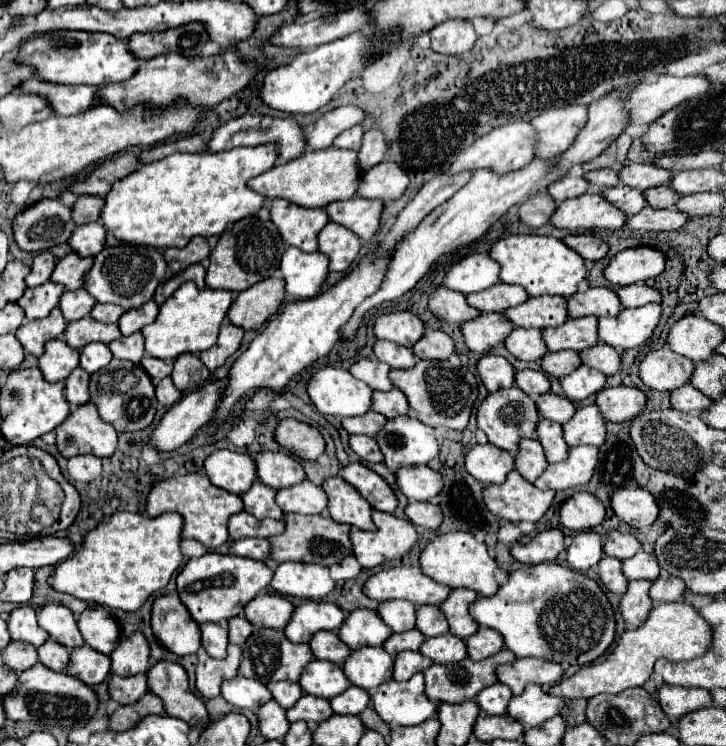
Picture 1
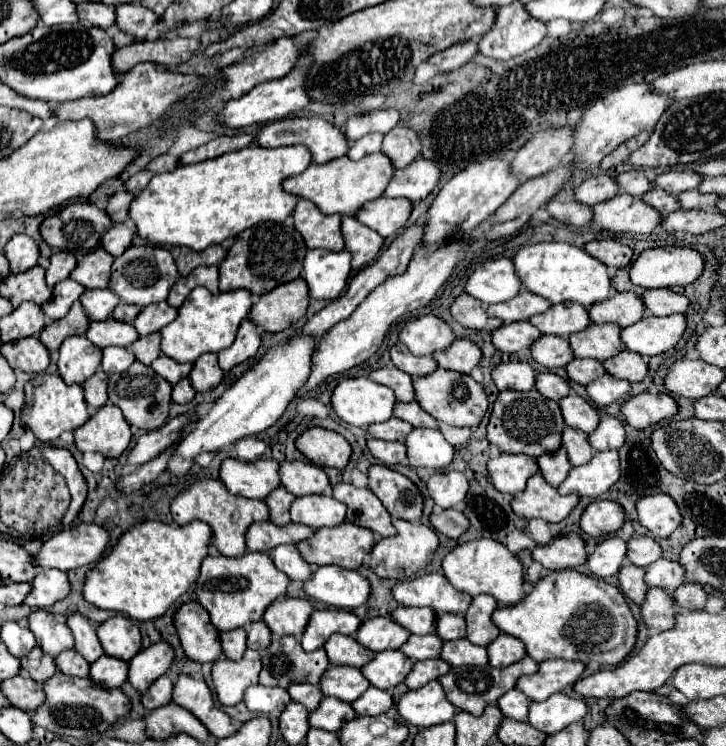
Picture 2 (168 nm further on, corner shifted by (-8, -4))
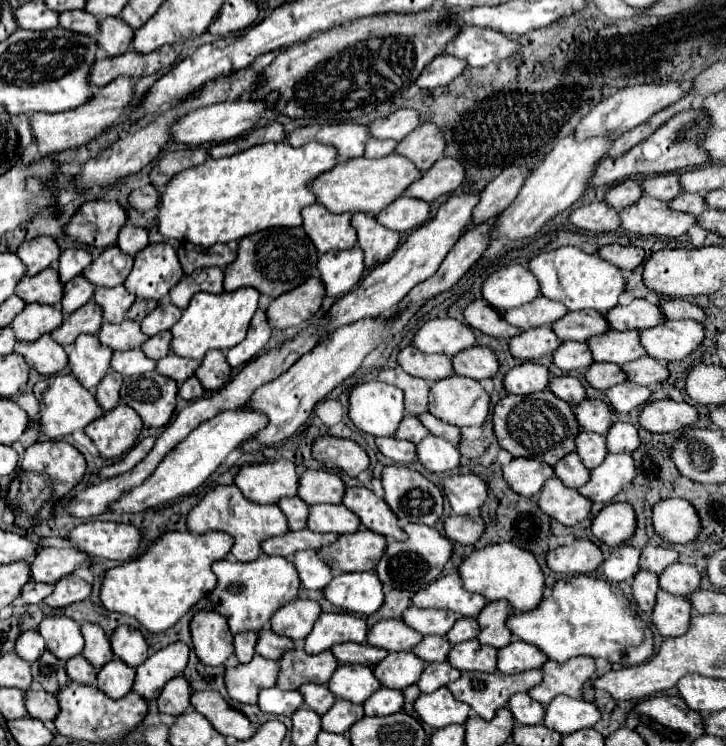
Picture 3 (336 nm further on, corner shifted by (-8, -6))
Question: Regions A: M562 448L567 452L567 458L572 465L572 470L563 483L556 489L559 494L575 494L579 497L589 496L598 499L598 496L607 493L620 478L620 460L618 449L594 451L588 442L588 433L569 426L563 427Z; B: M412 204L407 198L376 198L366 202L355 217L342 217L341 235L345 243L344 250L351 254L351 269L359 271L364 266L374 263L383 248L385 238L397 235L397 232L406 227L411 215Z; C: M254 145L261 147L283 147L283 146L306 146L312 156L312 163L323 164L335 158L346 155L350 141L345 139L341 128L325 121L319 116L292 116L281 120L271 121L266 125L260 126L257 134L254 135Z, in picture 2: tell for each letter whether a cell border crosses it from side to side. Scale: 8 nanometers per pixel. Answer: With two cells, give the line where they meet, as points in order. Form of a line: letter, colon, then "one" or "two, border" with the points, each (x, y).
A: two, border (594, 451), (588, 461), (572, 467)
B: two, border (353, 217), (374, 229), (384, 239)
C: one

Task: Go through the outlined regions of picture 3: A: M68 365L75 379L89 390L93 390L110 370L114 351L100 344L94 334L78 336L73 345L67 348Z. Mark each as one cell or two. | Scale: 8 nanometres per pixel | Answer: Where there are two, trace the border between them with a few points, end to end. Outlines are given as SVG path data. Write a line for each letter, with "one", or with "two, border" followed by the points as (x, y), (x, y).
A: one

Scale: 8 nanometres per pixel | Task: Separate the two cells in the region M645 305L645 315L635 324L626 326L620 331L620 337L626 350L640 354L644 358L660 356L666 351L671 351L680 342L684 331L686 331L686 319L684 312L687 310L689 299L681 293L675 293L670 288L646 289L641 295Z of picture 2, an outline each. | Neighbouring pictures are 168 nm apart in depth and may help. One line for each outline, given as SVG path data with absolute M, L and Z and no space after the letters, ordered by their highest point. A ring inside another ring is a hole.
M670 288L646 289L641 295L645 314L650 316L670 316L674 313L684 313L689 303L689 299L681 293L675 293Z
M684 313L662 317L645 314L635 324L622 328L620 337L626 350L649 359L673 350L680 342L684 331L686 331Z

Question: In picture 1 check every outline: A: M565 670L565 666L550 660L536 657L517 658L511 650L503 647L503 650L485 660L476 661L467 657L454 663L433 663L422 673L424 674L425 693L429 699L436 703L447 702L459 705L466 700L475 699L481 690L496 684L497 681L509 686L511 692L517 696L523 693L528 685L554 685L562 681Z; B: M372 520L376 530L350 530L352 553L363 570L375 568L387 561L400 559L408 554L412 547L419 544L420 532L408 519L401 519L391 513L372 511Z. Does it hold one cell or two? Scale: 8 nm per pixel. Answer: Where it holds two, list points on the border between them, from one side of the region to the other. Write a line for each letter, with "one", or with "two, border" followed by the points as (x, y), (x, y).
A: two, border (518, 658), (510, 663), (502, 663), (495, 669), (498, 680)
B: one

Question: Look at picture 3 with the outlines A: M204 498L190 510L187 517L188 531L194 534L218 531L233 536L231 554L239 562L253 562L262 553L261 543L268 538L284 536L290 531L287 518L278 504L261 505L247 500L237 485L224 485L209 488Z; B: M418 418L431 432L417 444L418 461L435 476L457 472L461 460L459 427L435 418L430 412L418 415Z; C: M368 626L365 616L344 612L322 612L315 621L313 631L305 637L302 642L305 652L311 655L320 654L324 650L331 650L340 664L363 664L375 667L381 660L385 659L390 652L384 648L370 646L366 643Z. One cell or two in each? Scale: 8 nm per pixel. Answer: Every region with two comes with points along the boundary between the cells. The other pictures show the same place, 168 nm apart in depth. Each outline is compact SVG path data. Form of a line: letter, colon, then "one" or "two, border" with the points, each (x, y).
A: one
B: two, border (431, 435), (443, 437), (457, 445)
C: two, border (365, 643), (343, 641), (335, 643), (329, 649)

